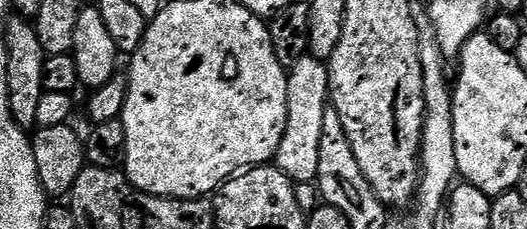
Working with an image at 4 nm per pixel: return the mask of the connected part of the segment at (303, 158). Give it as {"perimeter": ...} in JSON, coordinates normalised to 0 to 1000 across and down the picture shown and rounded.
{"perimeter":[[[583,236],[546,297],[545,563],[522,681],[522,725],[558,803],[592,799],[605,755],[605,616],[613,598],[613,511],[624,450],[624,301],[611,262]]]}

